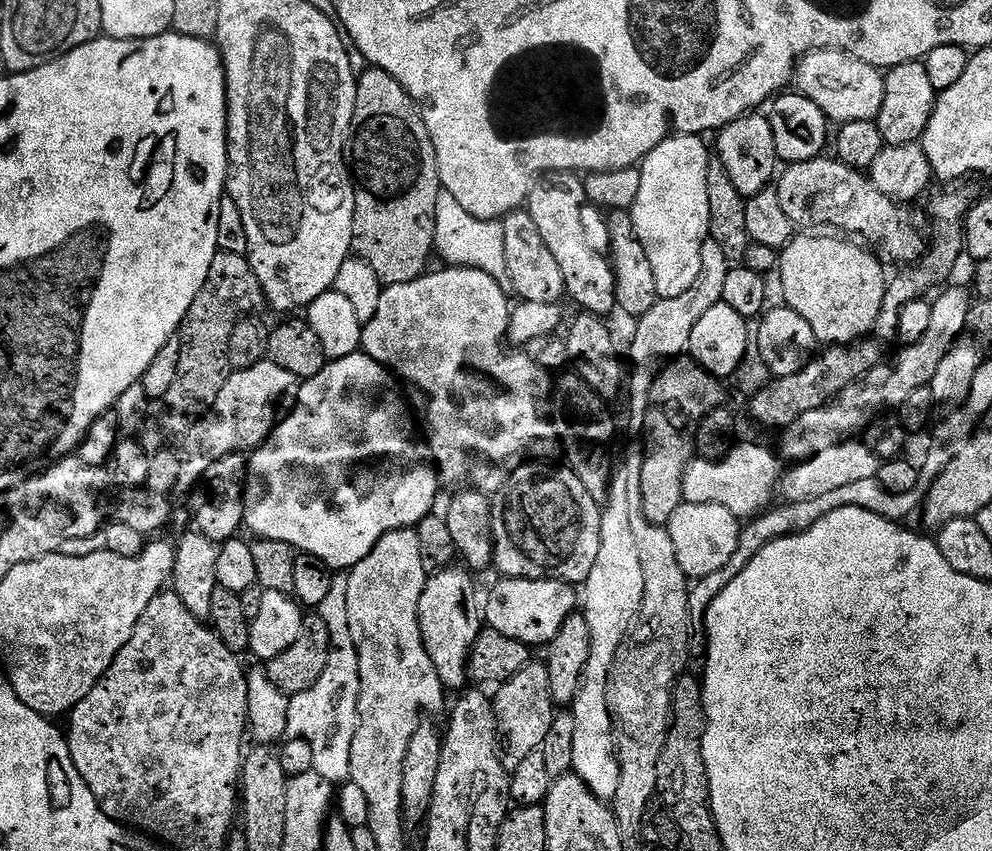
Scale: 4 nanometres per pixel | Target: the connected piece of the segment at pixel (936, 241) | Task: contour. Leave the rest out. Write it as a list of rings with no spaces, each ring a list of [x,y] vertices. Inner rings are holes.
[[[948,196],[945,200],[936,200],[932,204],[932,240],[930,236],[930,247],[925,251],[922,259],[908,267],[903,269],[904,272],[901,276],[892,276],[889,286],[888,293],[886,298],[882,302],[882,310],[878,314],[878,322],[876,323],[874,329],[874,336],[877,336],[880,340],[890,340],[890,342],[896,340],[896,331],[898,330],[898,318],[902,314],[902,310],[906,307],[907,304],[919,300],[921,298],[927,297],[929,294],[928,291],[931,288],[939,289],[941,286],[947,285],[948,280],[952,276],[952,271],[956,268],[956,263],[959,262],[960,256],[962,260],[962,253],[965,251],[964,247],[964,225],[961,223],[964,217],[968,215],[969,205],[959,204],[954,197]]]

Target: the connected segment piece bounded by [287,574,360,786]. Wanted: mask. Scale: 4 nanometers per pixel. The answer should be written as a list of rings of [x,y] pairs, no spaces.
[[[333,575],[330,595],[322,601],[318,614],[330,630],[330,658],[322,678],[302,694],[290,699],[290,718],[288,719],[289,740],[310,742],[314,750],[313,772],[322,774],[334,786],[351,781],[350,746],[354,746],[354,734],[358,718],[358,698],[360,697],[360,671],[358,670],[358,650],[350,634],[350,614],[346,610],[346,586],[348,577]]]

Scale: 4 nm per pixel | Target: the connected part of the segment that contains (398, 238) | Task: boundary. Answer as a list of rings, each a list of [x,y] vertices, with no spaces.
[[[368,66],[358,77],[356,82],[356,113],[352,119],[352,134],[350,147],[346,152],[350,161],[350,171],[356,186],[356,205],[354,206],[354,230],[352,231],[352,250],[357,260],[364,260],[368,263],[374,274],[378,274],[381,285],[405,284],[414,282],[419,276],[429,271],[428,259],[433,259],[436,239],[434,238],[434,210],[438,210],[438,194],[442,191],[440,186],[440,175],[438,174],[438,162],[434,142],[424,125],[424,119],[420,117],[420,110],[410,98],[410,94],[386,70]]]

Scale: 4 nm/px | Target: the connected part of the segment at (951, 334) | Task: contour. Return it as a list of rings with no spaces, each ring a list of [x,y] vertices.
[[[945,287],[939,293],[941,296],[931,301],[930,327],[926,330],[926,338],[922,338],[922,342],[917,344],[901,347],[892,368],[888,362],[881,362],[861,380],[846,386],[842,394],[828,401],[823,408],[810,410],[810,414],[802,414],[802,418],[783,429],[781,436],[784,437],[780,440],[778,452],[785,461],[810,460],[832,446],[859,437],[873,420],[885,415],[889,410],[899,410],[902,402],[906,402],[906,398],[910,398],[914,390],[922,390],[931,385],[942,358],[946,358],[956,341],[965,335],[968,315],[974,303],[973,293],[969,289],[968,293],[964,288],[952,287]]]

